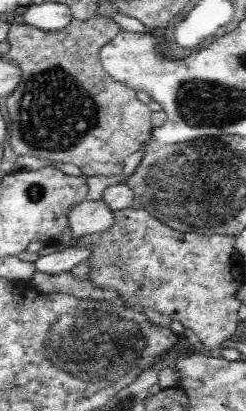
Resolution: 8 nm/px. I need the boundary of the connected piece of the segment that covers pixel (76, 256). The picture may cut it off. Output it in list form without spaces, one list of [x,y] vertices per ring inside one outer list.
[[[74,244],[62,246],[56,252],[39,256],[36,262],[34,262],[35,271],[50,274],[68,272],[75,265],[79,265],[83,259],[87,259],[89,255],[91,255],[91,250],[79,248]]]

